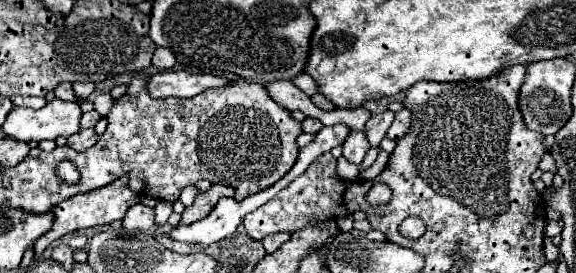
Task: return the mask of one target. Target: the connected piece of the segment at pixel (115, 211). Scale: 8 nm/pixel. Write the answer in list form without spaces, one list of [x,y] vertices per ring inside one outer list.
[[[122,177],[122,179],[116,179],[112,181],[110,185],[106,187],[100,187],[100,189],[94,189],[94,191],[88,191],[88,193],[80,193],[80,195],[74,195],[62,203],[58,203],[56,207],[52,207],[52,215],[54,215],[54,225],[52,229],[42,235],[36,243],[34,243],[34,257],[40,257],[44,253],[44,249],[54,243],[56,239],[60,239],[62,235],[66,233],[72,233],[76,229],[86,229],[86,227],[98,227],[98,225],[108,225],[116,219],[122,219],[124,213],[140,201],[140,195],[136,195],[134,191],[128,189],[128,177]]]

